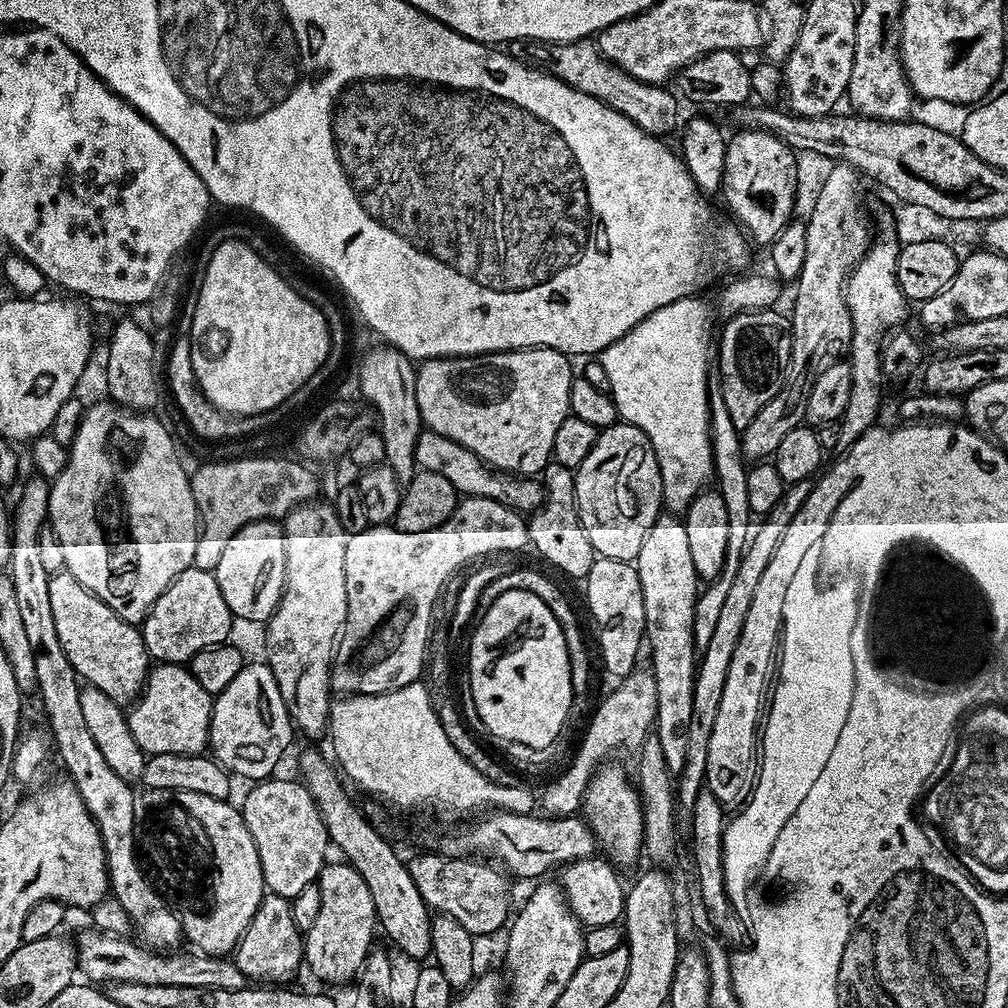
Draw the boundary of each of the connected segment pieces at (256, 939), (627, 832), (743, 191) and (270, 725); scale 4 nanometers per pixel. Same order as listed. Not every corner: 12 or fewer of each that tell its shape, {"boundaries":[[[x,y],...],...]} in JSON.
{"boundaries":[[[268,892],[234,949],[252,982],[304,964],[289,897]],[[620,764],[597,768],[583,819],[617,866],[641,859],[644,811]],[[746,129],[726,146],[722,195],[770,246],[794,216],[796,152]],[[267,663],[212,701],[208,748],[233,777],[267,780],[294,725]]]}

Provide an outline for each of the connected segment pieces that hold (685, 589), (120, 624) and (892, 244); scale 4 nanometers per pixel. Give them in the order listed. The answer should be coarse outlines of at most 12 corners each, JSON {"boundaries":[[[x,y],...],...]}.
{"boundaries":[[[676,514],[636,559],[668,771],[686,766],[698,577]],[[67,570],[58,642],[85,685],[128,706],[150,671],[143,631]],[[895,235],[873,239],[844,285],[852,319],[850,398],[840,442],[877,423],[885,335],[910,302]]]}

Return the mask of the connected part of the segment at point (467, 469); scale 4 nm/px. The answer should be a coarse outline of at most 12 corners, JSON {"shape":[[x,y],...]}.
{"shape":[[420,433],[416,462],[461,497],[489,496],[531,514],[539,479],[495,471],[458,442]]}

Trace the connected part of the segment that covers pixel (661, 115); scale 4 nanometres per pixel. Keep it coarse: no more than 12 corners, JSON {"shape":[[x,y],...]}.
{"shape":[[591,39],[506,51],[668,138],[681,104],[611,64]]}

